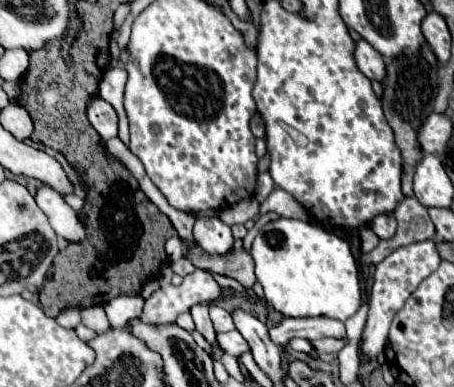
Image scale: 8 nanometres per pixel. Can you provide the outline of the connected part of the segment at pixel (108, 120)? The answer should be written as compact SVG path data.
M93 100L93 104L87 108L87 118L103 142L117 136L117 114L105 100Z

